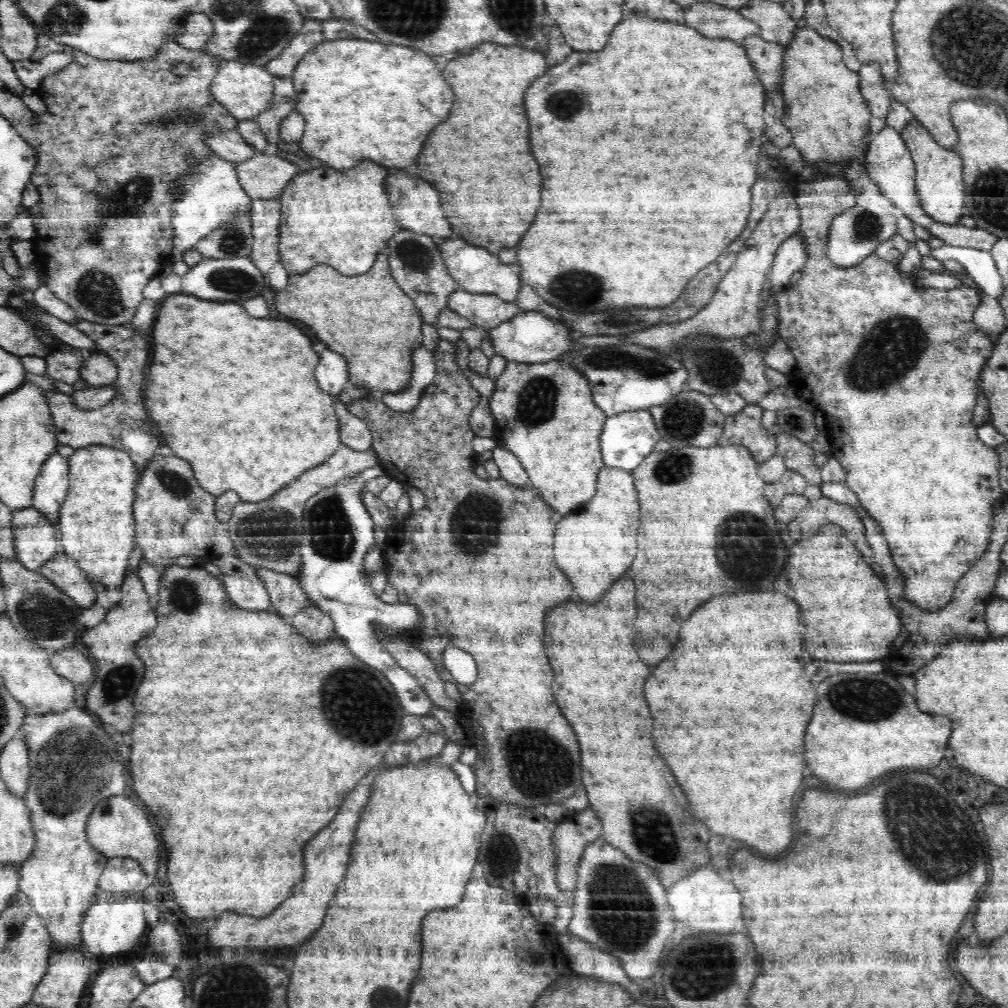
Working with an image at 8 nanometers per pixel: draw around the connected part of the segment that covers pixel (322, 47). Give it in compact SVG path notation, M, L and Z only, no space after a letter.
M356 37L328 40L304 54L292 72L296 89L296 111L305 120L305 129L299 144L302 151L316 164L327 165L338 171L354 168L360 160L376 160L384 168L404 168L416 162L428 132L448 116L454 94L436 62L424 52L414 52L407 46L384 46L378 40Z

